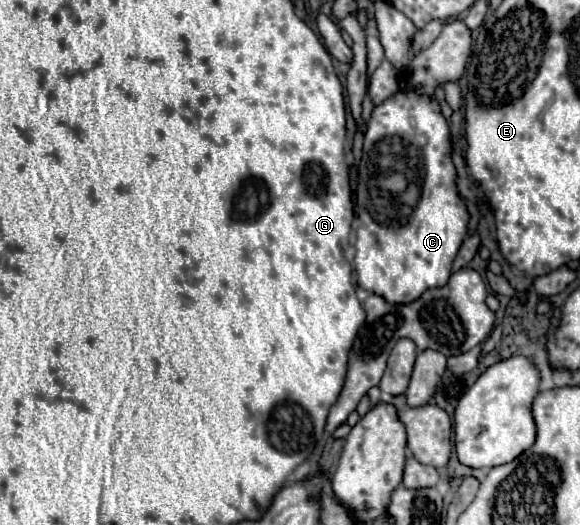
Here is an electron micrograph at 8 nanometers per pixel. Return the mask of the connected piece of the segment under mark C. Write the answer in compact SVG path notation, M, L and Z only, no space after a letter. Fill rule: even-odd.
M401 89L373 109L359 165L357 219L361 221L361 227L357 229L353 263L359 287L383 297L387 303L407 305L417 301L427 289L447 285L451 265L467 233L469 213L455 187L449 125L443 119L437 101Z

